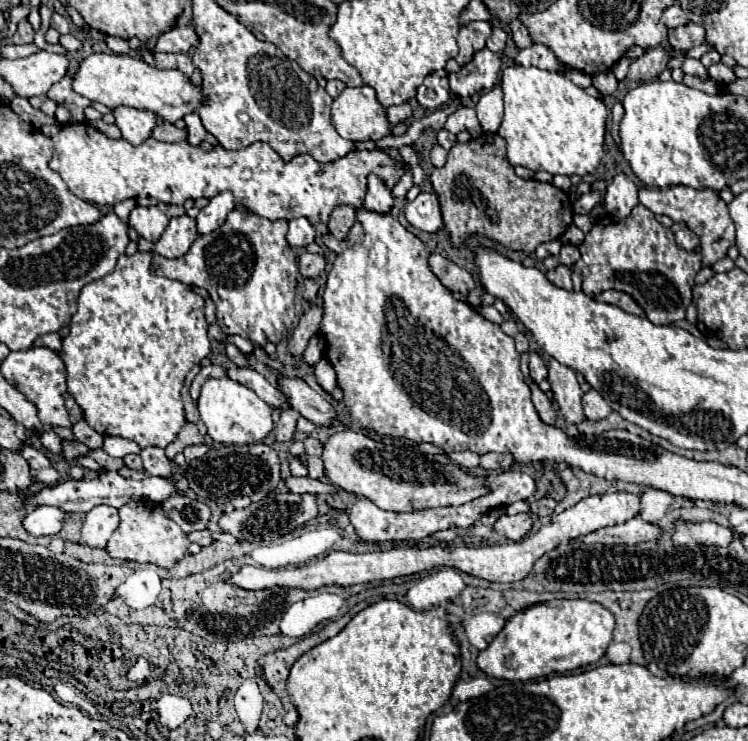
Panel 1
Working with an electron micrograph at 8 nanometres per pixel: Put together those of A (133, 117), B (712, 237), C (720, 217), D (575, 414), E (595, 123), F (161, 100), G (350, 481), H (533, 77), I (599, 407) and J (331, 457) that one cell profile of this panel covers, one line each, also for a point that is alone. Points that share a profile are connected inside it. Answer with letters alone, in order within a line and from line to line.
A
B C
D
E H
F
G J
I

